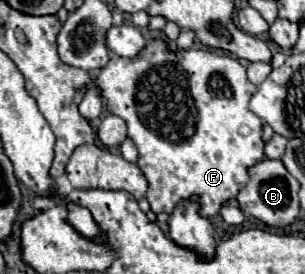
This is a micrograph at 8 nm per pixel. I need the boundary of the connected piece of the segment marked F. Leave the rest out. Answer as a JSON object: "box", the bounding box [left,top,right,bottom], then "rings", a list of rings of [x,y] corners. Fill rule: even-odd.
{"box":[93,38,265,216],"rings":[[[153,38],[143,50],[141,54],[145,56],[137,56],[137,58],[119,58],[119,56],[113,56],[105,68],[99,70],[97,78],[93,80],[93,84],[101,90],[101,96],[107,104],[107,110],[109,114],[115,114],[119,118],[123,118],[127,122],[127,132],[129,132],[129,138],[133,140],[133,144],[137,146],[139,150],[139,160],[137,160],[137,166],[141,168],[141,172],[145,174],[147,182],[149,182],[149,190],[147,190],[147,200],[151,204],[151,210],[155,214],[171,214],[175,204],[183,202],[183,200],[189,200],[193,196],[199,196],[199,214],[201,216],[215,216],[223,204],[227,204],[229,200],[237,198],[237,194],[243,190],[243,184],[247,184],[247,170],[255,164],[259,164],[259,160],[265,158],[265,152],[263,152],[263,122],[259,116],[255,116],[251,110],[249,110],[249,100],[251,96],[257,92],[257,88],[247,80],[247,72],[245,72],[245,66],[233,58],[233,56],[221,56],[217,52],[211,52],[211,50],[169,50],[167,42],[161,40],[161,38]]]}

